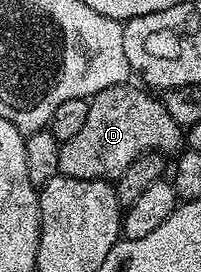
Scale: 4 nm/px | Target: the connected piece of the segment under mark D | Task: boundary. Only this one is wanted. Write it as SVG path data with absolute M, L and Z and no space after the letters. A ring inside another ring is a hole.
M131 83L114 85L90 98L89 116L85 119L85 124L81 126L81 131L77 131L73 139L60 144L59 172L62 176L114 182L138 157L154 152L162 155L169 155L169 153L175 155L180 152L185 141L184 126L179 125L177 119L173 119L173 115L169 115L169 111L163 106L158 96L152 95L146 88L138 88L134 89Z

